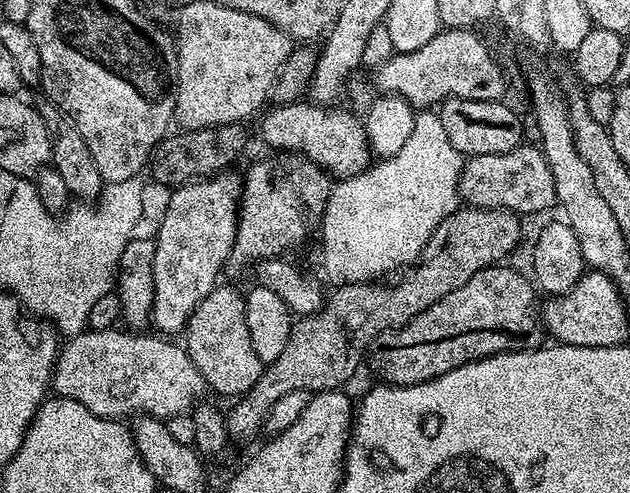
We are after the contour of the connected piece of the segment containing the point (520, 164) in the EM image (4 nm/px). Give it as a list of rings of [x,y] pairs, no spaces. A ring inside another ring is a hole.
[[[520,146],[505,154],[472,156],[459,175],[460,197],[472,208],[504,208],[516,214],[556,207],[553,170],[538,147]]]

